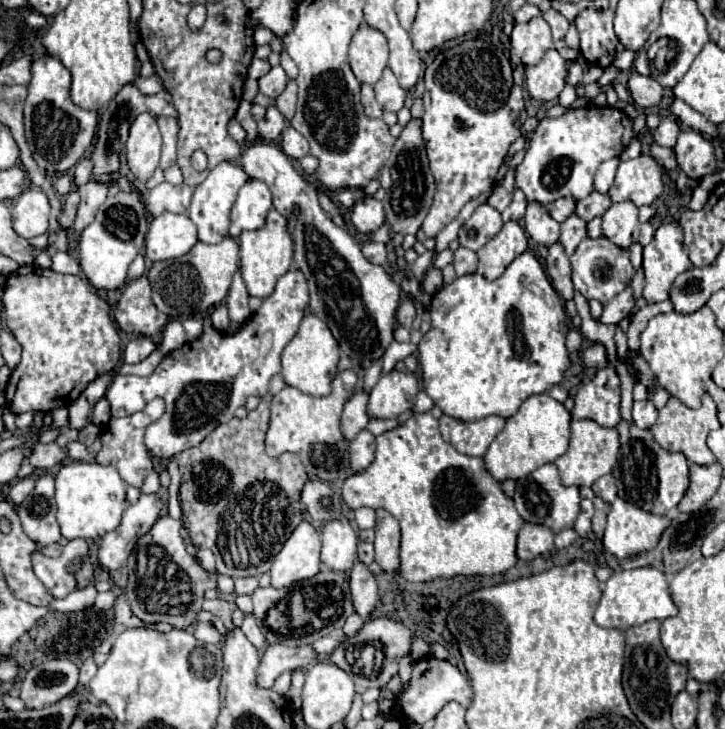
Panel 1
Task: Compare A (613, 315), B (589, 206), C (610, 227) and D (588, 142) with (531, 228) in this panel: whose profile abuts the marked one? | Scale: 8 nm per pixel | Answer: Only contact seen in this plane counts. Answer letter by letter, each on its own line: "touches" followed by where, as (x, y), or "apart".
A: apart
B: apart
C: apart
D: touches (538, 201)

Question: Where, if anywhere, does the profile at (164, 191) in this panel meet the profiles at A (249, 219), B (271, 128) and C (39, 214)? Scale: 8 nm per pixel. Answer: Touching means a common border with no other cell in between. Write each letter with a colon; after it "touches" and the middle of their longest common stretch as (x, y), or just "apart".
A: apart
B: apart
C: apart

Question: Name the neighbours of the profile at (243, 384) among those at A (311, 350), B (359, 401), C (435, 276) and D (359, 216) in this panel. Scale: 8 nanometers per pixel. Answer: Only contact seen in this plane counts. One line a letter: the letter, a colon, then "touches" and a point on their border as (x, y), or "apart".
A: touches (289, 342)
B: apart
C: apart
D: apart

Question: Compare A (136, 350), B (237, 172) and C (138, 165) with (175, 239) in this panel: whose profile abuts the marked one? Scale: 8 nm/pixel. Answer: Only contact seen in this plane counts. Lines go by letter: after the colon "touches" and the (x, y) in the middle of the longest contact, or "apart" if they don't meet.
A: apart
B: touches (193, 224)
C: apart

